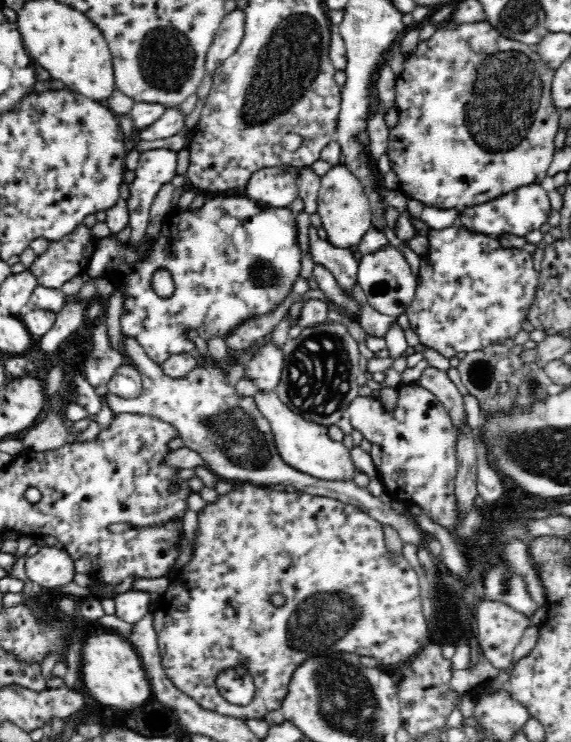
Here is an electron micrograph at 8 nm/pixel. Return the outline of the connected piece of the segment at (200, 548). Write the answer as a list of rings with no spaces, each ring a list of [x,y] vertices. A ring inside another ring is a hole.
[[[251,483],[238,486],[238,490],[228,496],[220,496],[217,503],[208,503],[207,507],[199,514],[197,546],[192,560],[174,574],[168,588],[155,597],[151,609],[167,677],[180,692],[194,699],[204,710],[246,721],[250,718],[260,720],[266,714],[280,709],[282,703],[287,699],[289,684],[296,669],[307,660],[320,656],[326,648],[334,646],[334,652],[344,650],[344,652],[352,652],[358,656],[375,658],[385,668],[395,666],[396,662],[408,660],[410,658],[408,654],[414,654],[416,650],[420,650],[420,646],[429,642],[428,624],[422,613],[418,574],[402,554],[394,553],[388,548],[382,526],[380,522],[356,506],[332,498],[312,495],[303,491],[278,492],[273,488],[259,487]],[[276,592],[280,592],[286,597],[282,606],[275,606],[270,601],[270,594]],[[236,667],[246,669],[246,672],[250,673],[254,679],[256,686],[254,698],[246,706],[228,702],[221,695],[217,685],[219,674]]]

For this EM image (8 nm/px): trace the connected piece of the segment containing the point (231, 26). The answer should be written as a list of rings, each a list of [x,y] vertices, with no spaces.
[[[240,8],[224,16],[207,54],[206,69],[209,73],[212,74],[216,68],[219,68],[220,62],[236,53],[246,34],[245,24],[246,12]]]

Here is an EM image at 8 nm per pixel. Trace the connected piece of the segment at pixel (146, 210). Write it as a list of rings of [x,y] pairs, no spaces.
[[[156,148],[156,150],[148,150],[139,154],[139,161],[135,168],[135,179],[129,185],[131,194],[128,198],[127,205],[129,208],[129,225],[130,237],[126,243],[126,251],[135,251],[140,247],[144,240],[144,232],[148,228],[148,218],[150,214],[150,206],[158,194],[161,186],[169,182],[176,173],[177,152],[167,150],[166,148]]]

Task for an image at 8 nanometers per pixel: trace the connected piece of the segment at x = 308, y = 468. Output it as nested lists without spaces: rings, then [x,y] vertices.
[[[258,389],[253,398],[260,412],[270,423],[272,440],[284,464],[316,478],[352,481],[354,463],[350,456],[350,450],[342,442],[330,438],[329,426],[319,422],[310,422],[298,416],[280,400],[276,391]]]

